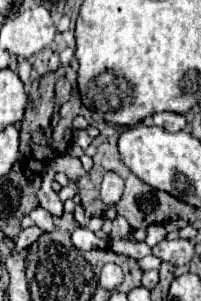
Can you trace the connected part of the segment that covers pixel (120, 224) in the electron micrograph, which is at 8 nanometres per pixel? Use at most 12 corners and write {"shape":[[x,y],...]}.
{"shape":[[118,215],[110,237],[114,241],[134,239],[128,221]]}

